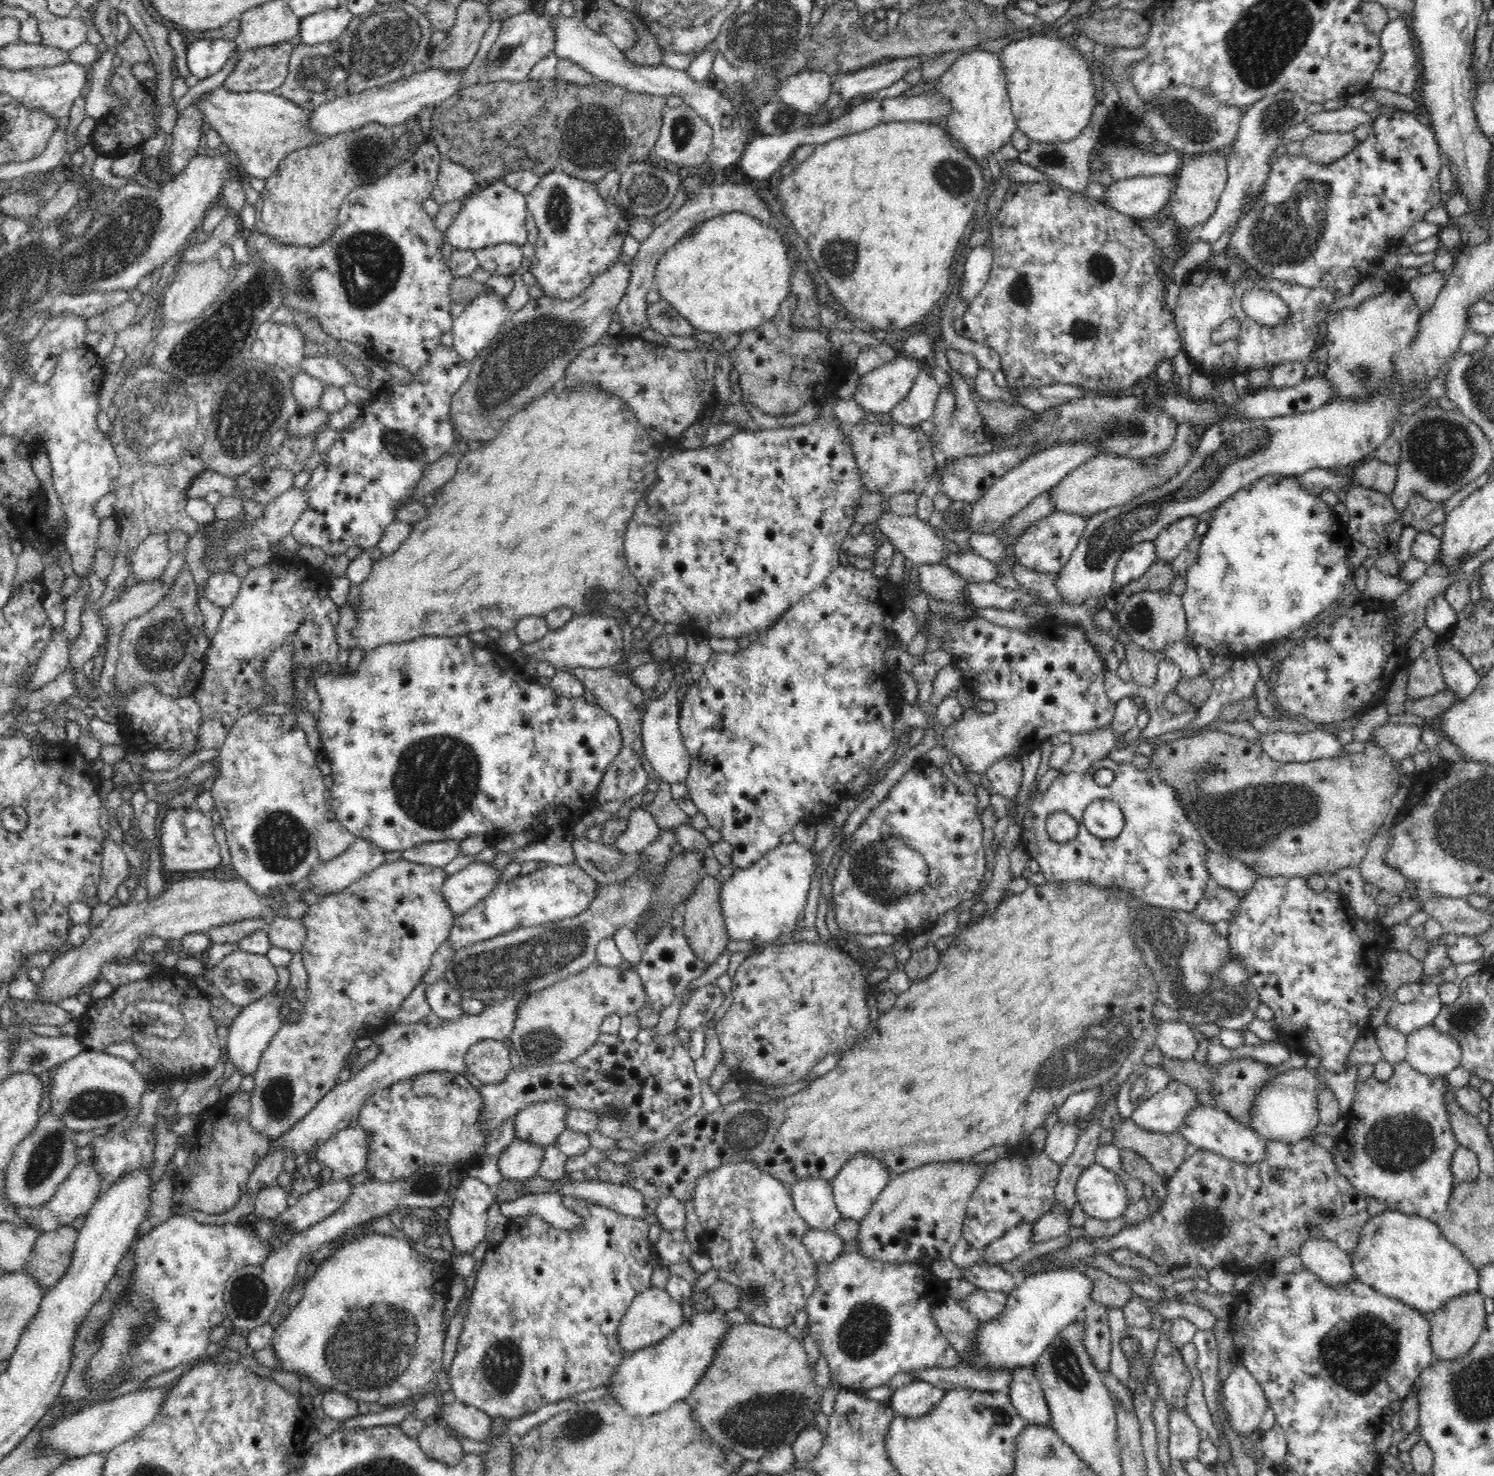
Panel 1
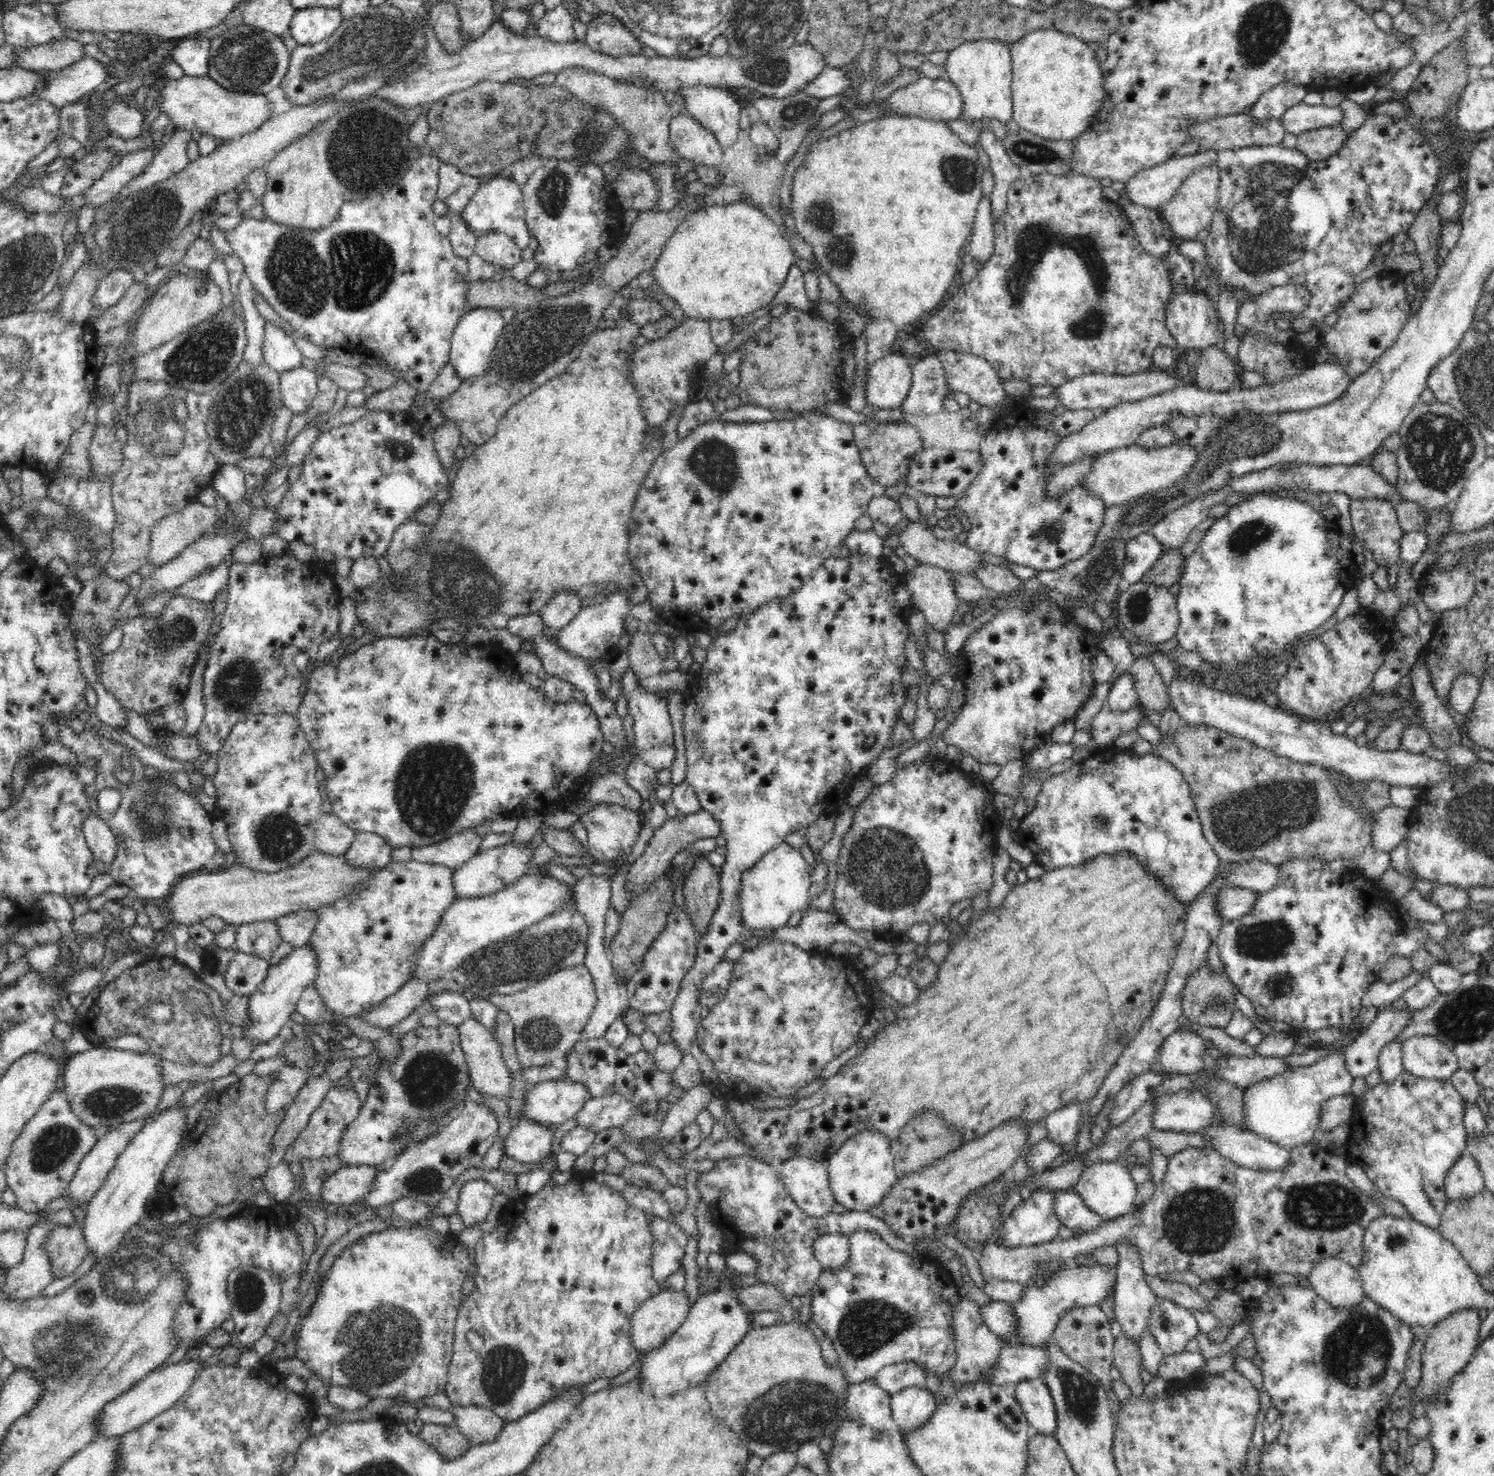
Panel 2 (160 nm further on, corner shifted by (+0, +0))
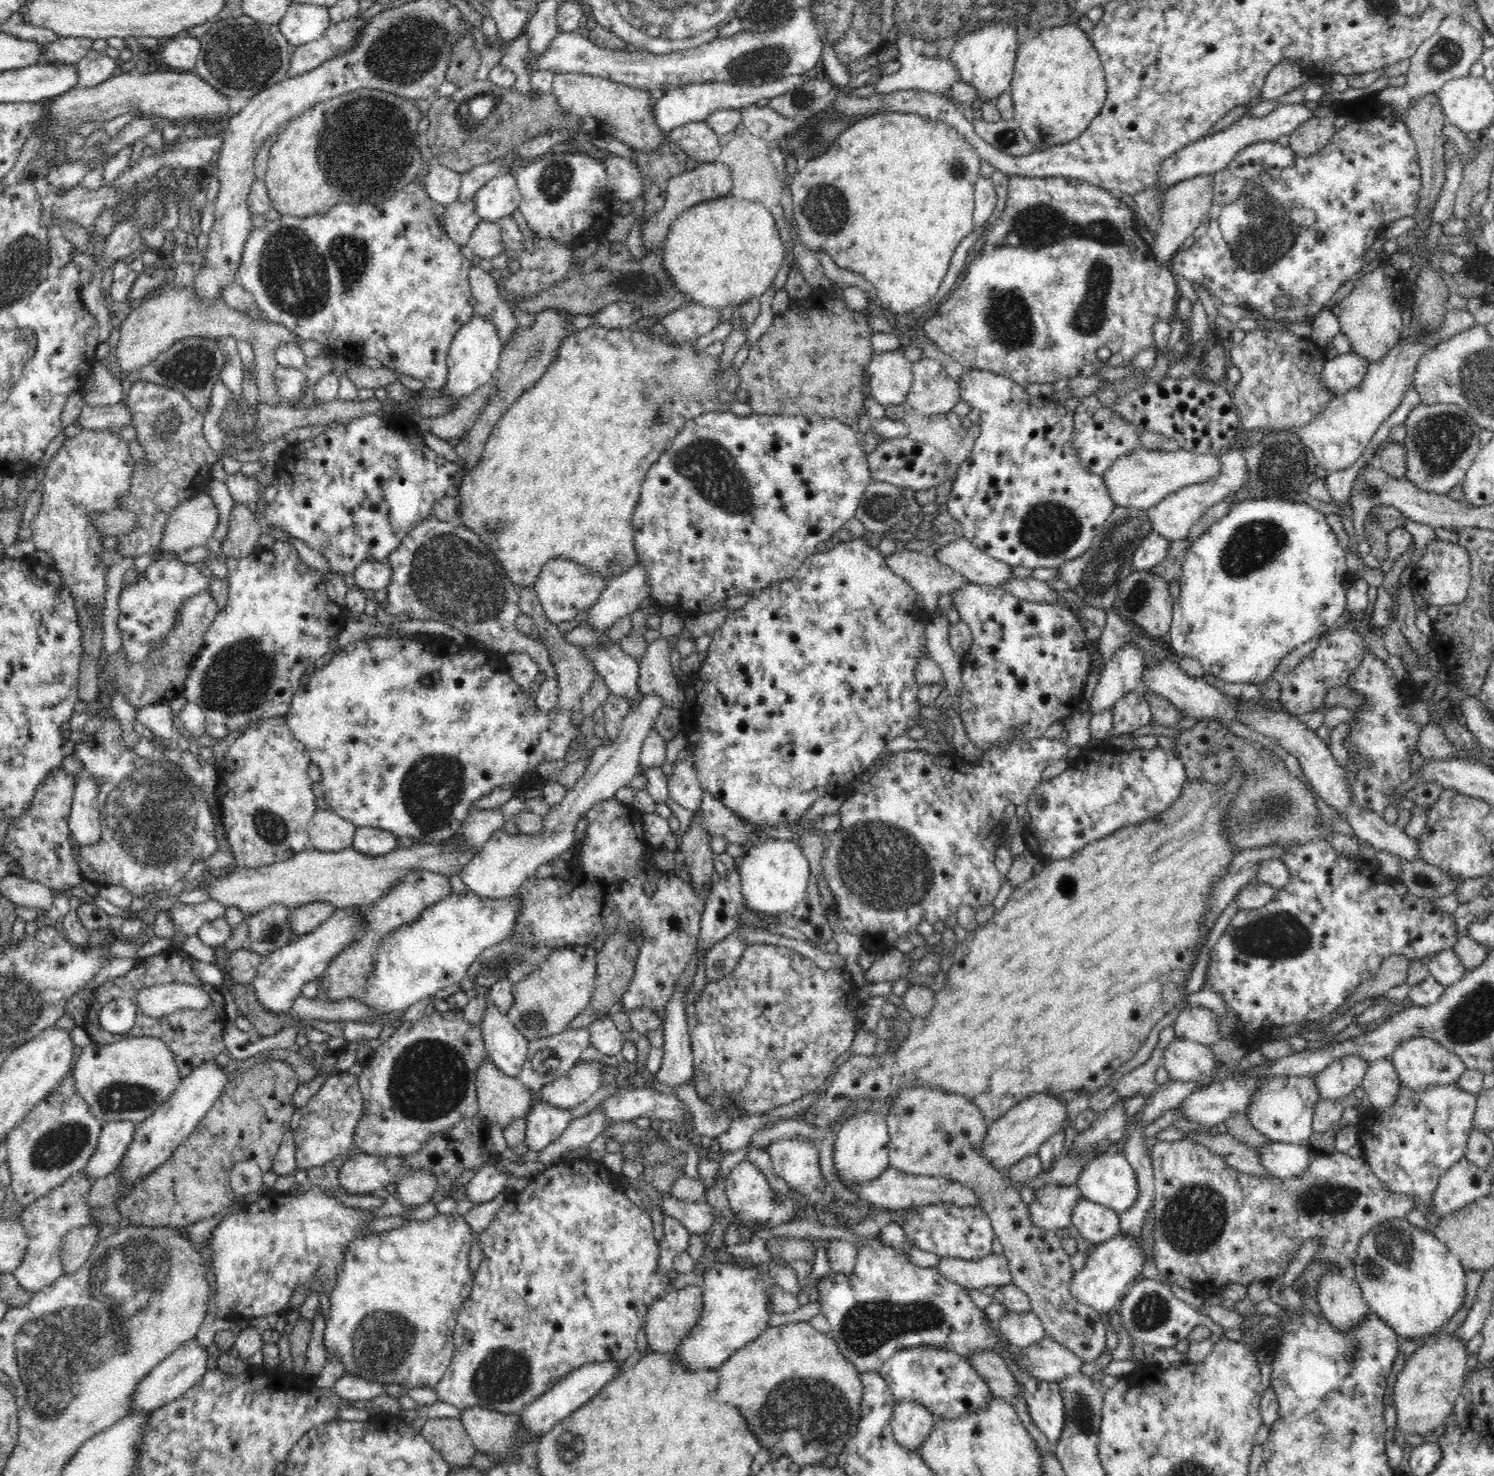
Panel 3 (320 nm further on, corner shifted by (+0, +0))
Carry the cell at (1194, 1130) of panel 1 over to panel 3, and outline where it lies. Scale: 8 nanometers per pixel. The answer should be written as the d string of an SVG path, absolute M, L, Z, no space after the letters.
M1269 1141L1258 1150L1258 1155L1262 1159L1262 1165L1271 1176L1288 1180L1302 1176L1310 1168L1310 1160L1314 1151L1308 1143Z

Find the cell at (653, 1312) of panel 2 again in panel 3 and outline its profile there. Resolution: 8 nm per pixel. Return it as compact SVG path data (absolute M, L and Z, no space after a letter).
M701 1284L675 1288L664 1298L656 1299L647 1313L645 1330L648 1346L652 1351L674 1352L692 1333L703 1312L703 1287Z

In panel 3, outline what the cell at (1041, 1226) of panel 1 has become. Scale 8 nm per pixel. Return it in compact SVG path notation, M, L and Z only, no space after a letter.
M1082 1198L1076 1202L1071 1224L1094 1245L1120 1233L1120 1216L1116 1211Z

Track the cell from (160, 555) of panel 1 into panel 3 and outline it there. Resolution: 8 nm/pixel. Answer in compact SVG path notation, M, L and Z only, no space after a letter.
M202 492L176 507L162 532L162 540L159 545L161 551L179 554L194 548L194 546L208 545L213 538L216 526L218 526L218 507L216 507L214 499L210 498L208 493Z

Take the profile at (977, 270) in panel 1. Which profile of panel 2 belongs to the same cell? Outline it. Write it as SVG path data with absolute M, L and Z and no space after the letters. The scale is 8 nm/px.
M983 194L980 199L975 221L973 224L973 233L970 236L971 249L969 257L978 260L979 269L993 253L994 244L994 223L991 216L991 197Z

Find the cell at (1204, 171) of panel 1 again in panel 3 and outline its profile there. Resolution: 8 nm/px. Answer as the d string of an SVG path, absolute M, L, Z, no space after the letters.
M1206 174L1187 178L1172 185L1163 195L1161 225L1151 244L1153 255L1158 262L1169 264L1173 256L1182 248L1188 236L1194 234L1194 230L1204 223L1209 222L1211 206L1213 203L1214 175Z

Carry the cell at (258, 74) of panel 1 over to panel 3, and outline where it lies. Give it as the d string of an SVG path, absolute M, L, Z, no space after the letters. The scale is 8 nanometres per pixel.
M245 15L228 18L210 28L199 41L201 47L193 71L220 94L252 98L288 77L292 54L279 24L267 24Z

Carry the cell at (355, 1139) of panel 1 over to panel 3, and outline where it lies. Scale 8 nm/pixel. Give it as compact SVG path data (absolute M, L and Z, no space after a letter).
M435 1010L432 1015L425 1014L418 1020L406 1021L396 1028L396 1030L372 1052L367 1062L365 1062L362 1074L359 1076L359 1089L361 1090L365 1104L364 1113L354 1132L353 1146L355 1146L357 1152L380 1156L410 1156L410 1154L418 1152L434 1134L444 1132L444 1130L456 1126L460 1120L464 1120L464 1116L465 1118L468 1118L468 1116L477 1116L479 1103L477 1102L476 1074L478 1074L478 1068L484 1064L486 1056L487 1050L482 1036L481 1024L472 1025L472 1023L466 1021L466 1017L464 1017L462 1011L454 1012L448 1010L443 1013L442 1011Z

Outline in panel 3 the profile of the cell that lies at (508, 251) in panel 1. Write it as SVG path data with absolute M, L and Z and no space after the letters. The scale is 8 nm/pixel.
M479 219L467 245L481 259L492 260L495 256L501 254L504 247L502 247L502 236L498 223Z

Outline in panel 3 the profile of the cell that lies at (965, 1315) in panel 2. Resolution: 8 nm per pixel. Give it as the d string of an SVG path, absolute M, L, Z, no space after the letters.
M994 1351L972 1352L967 1356L976 1373L988 1384L991 1393L1008 1404L1016 1404L1018 1382L1003 1357Z

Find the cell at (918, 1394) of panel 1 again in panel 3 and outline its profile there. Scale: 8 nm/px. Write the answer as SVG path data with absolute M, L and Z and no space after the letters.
M898 1402L894 1406L891 1429L898 1445L919 1452L931 1434L936 1416L919 1402Z

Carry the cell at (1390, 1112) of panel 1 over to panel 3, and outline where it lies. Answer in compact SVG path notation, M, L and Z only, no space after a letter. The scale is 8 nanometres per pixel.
M1458 1083L1446 1084L1446 1086L1436 1084L1436 1086L1426 1087L1424 1090L1410 1090L1401 1085L1398 1092L1396 1103L1388 1116L1368 1111L1362 1120L1355 1124L1358 1139L1360 1139L1360 1145L1364 1151L1364 1158L1381 1183L1394 1192L1412 1195L1416 1201L1414 1208L1420 1209L1426 1215L1428 1224L1436 1226L1440 1217L1433 1214L1431 1200L1437 1189L1440 1175L1443 1175L1465 1156L1470 1132L1473 1130L1478 1099L1476 1099L1476 1095L1460 1088Z

